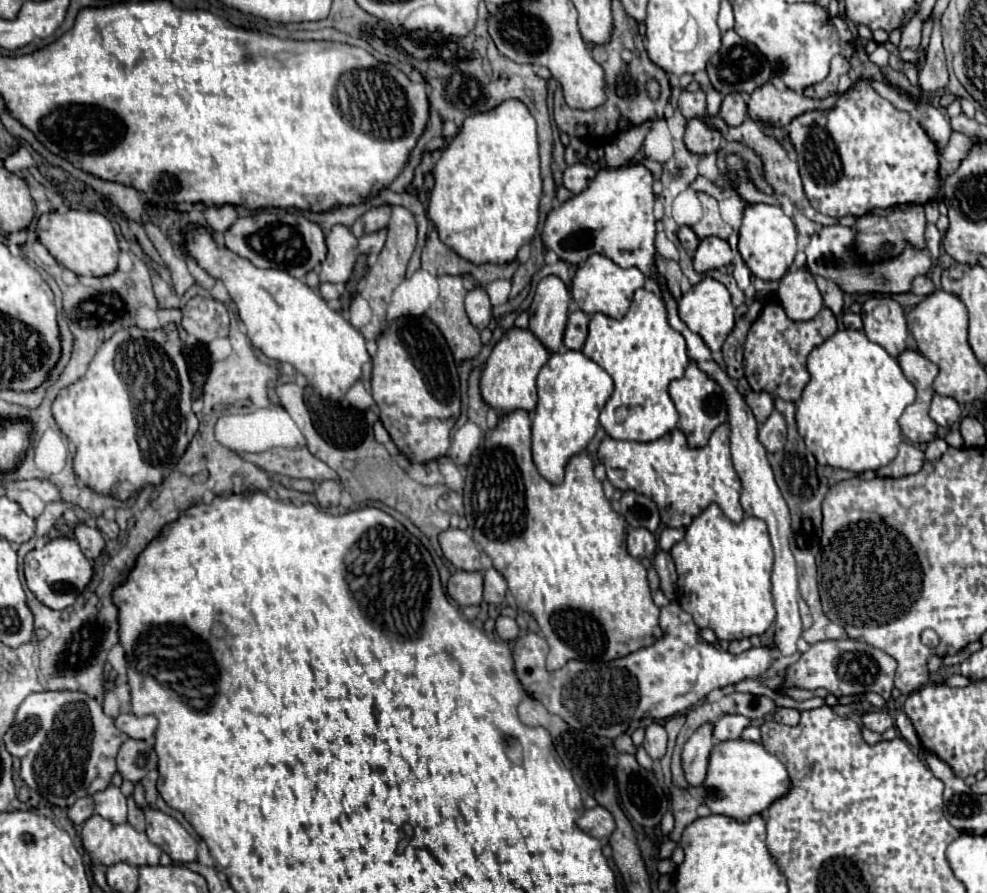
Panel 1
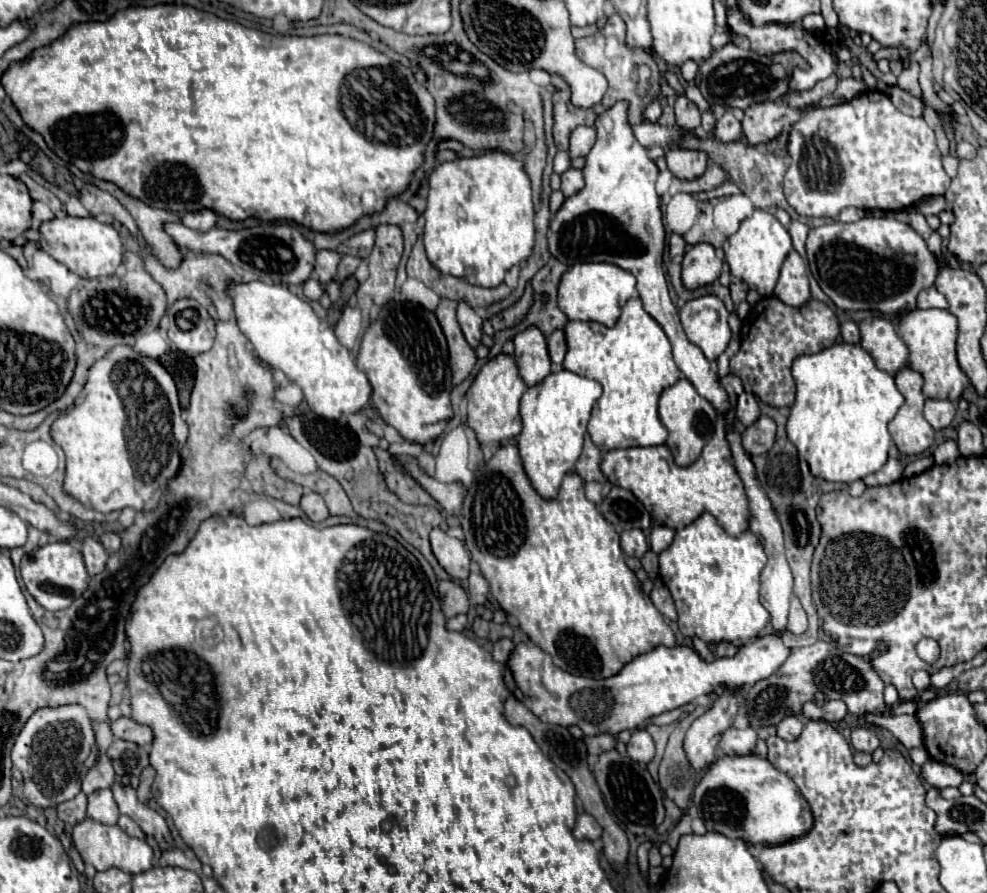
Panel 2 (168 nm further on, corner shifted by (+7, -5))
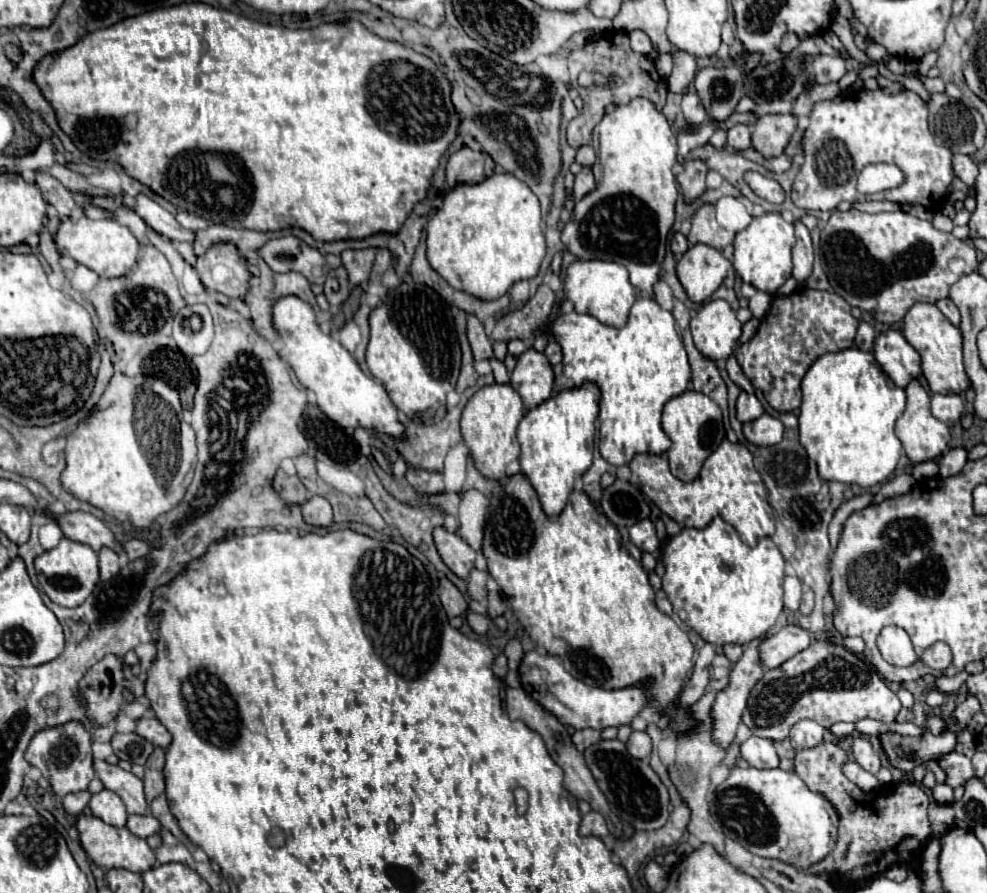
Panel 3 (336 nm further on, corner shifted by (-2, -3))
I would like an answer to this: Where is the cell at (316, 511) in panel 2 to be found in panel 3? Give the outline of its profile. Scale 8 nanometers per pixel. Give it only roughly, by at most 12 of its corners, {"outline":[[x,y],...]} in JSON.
{"outline":[[322,496],[302,504],[302,514],[314,526],[332,524],[332,506]]}

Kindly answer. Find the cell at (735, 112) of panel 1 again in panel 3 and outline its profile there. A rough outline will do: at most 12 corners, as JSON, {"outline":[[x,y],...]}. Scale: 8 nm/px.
{"outline":[[736,124],[728,130],[728,146],[750,146],[750,126]]}

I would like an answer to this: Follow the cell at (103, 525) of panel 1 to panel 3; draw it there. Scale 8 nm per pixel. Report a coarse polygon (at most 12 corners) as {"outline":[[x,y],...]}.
{"outline":[[136,538],[122,542],[130,560],[148,554],[150,546]]}

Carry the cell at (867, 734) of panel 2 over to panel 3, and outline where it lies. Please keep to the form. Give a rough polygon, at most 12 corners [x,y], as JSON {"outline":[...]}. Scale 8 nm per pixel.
{"outline":[[854,736],[854,760],[876,774],[880,758],[864,736]]}

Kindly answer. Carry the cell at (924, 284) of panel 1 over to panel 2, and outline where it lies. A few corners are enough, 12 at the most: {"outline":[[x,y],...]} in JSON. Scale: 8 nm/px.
{"outline":[[937,288],[923,290],[917,308],[947,310],[947,300]]}

